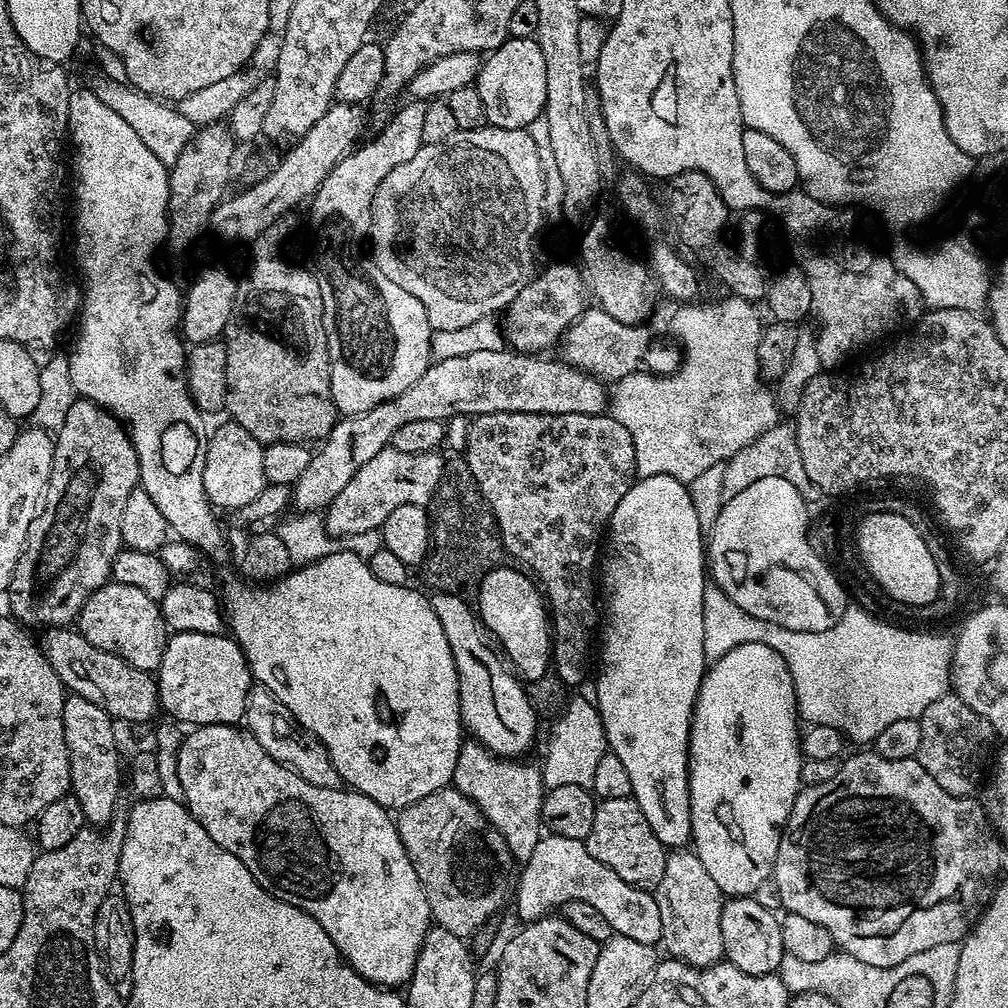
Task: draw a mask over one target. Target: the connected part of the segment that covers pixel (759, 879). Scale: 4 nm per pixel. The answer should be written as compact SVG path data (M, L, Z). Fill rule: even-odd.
M758 642L734 646L734 650L730 650L722 658L711 661L710 667L704 673L704 681L700 683L700 693L696 696L696 706L692 710L692 726L688 734L688 797L692 819L691 843L702 866L706 866L710 878L714 878L725 897L752 896L758 886L762 886L762 882L773 875L780 835L784 832L784 824L790 818L796 797L802 791L800 769L804 767L805 757L802 755L802 732L801 729L796 729L796 720L798 721L796 687L792 684L788 663L770 646Z

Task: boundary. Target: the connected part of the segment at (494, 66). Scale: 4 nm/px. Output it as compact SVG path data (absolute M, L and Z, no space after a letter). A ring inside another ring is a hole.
M505 39L499 48L491 53L492 61L479 73L474 87L479 90L485 105L492 106L496 96L504 111L503 127L527 129L545 115L548 107L548 86L546 82L546 58L540 49L539 39Z

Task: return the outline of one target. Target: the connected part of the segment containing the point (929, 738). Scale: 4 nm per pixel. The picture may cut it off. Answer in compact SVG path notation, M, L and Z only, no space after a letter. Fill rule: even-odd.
M945 694L930 702L918 719L922 726L922 746L918 746L915 759L919 760L926 774L930 774L930 778L942 786L942 790L952 796L971 797L975 793L972 791L981 787L986 776L984 763L988 760L988 751L994 741L992 723L966 706L966 702L955 694Z

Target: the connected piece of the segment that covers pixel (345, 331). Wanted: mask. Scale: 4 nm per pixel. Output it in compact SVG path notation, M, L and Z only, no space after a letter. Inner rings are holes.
M411 102L384 129L381 130L380 136L373 138L369 144L364 144L360 149L349 151L347 155L339 159L336 164L324 173L323 181L315 189L312 200L312 224L316 227L314 232L314 242L329 243L332 236L329 229L338 232L344 225L349 235L346 238L346 252L340 253L330 250L330 264L323 264L318 269L319 275L328 283L328 292L333 305L340 301L340 296L344 292L360 292L360 284L376 284L384 296L386 310L390 312L390 320L344 320L344 308L334 308L334 326L340 331L340 348L344 351L344 364L337 363L332 370L332 391L335 397L335 403L339 411L345 417L351 418L357 414L365 414L388 400L396 399L398 394L410 390L422 374L433 363L432 354L432 337L434 329L432 323L428 321L426 306L414 298L414 294L406 294L398 282L390 282L386 274L380 272L380 268L368 257L364 257L364 252L360 249L360 243L365 243L366 229L369 227L369 216L371 214L372 199L375 196L375 190L384 176L390 174L396 166L401 166L404 162L409 162L410 158L417 154L418 150L426 143L424 135L424 123L426 123L426 114L428 108L423 103Z

